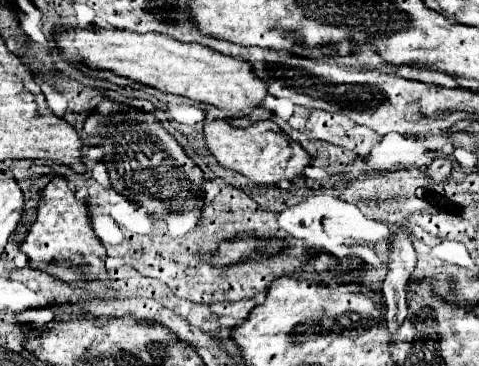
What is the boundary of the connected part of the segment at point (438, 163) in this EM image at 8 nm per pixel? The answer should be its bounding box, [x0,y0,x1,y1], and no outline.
[427,156,453,182]

